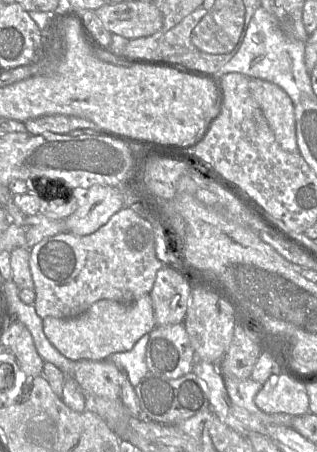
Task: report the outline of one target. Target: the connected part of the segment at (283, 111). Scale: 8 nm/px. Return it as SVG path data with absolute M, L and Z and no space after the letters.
M250 78L249 88L280 147L298 152L294 104L288 94L278 85L258 78Z

